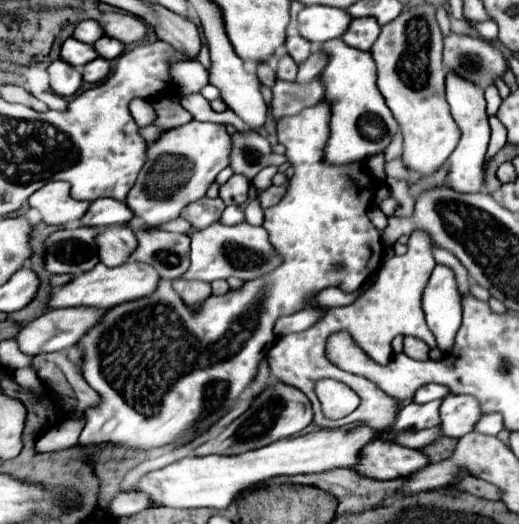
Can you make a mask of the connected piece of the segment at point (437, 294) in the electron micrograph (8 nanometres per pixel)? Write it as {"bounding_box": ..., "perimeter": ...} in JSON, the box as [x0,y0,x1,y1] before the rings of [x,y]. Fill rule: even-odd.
{"bounding_box":[423,266,461,354],"perimeter":[[[435,266],[423,292],[423,312],[429,330],[437,338],[439,350],[443,354],[449,352],[461,326],[461,294],[457,292],[455,274],[449,266]]]}

